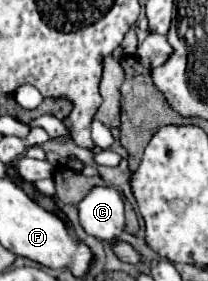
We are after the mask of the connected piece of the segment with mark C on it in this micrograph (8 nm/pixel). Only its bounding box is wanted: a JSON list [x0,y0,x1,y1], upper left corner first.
[77,188,125,240]

